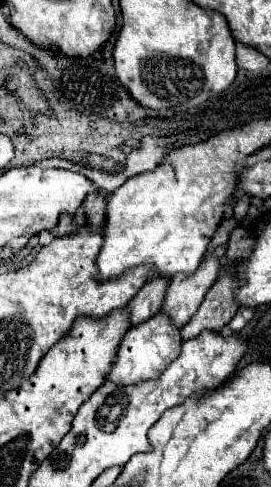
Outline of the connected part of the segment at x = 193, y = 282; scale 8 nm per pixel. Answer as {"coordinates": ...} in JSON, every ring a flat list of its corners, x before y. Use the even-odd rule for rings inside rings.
{"coordinates":[[207,252,205,260,193,274,173,276,161,310,173,320,175,326,181,328,191,320,199,304,203,302,207,290,215,284,219,268,221,268,221,258,217,258,213,252]]}

